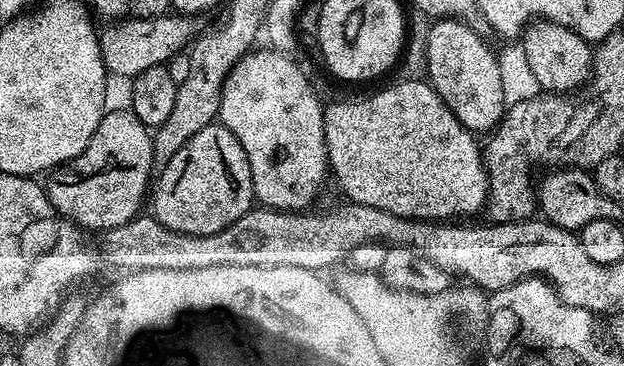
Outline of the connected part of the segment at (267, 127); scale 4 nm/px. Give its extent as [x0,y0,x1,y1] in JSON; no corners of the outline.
[218,50,328,210]

